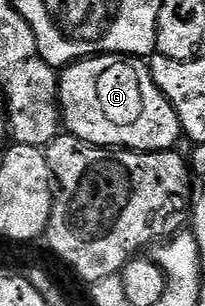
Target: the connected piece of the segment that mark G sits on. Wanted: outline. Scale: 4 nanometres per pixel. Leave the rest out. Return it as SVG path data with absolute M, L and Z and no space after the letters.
M101 53L99 57L84 57L81 61L74 61L70 65L63 66L62 72L58 77L58 96L60 99L60 119L63 128L71 136L84 141L88 145L101 145L104 149L133 149L139 153L161 153L167 149L175 150L179 146L176 144L182 141L184 137L184 128L180 122L178 111L174 111L170 99L166 99L166 95L162 95L158 83L154 83L151 64L142 57L130 57L122 53Z

